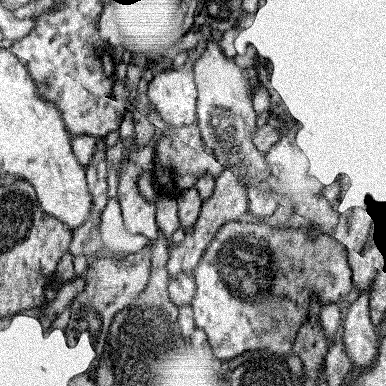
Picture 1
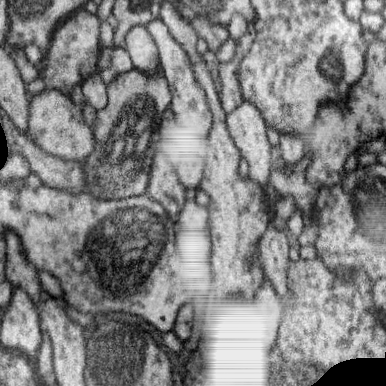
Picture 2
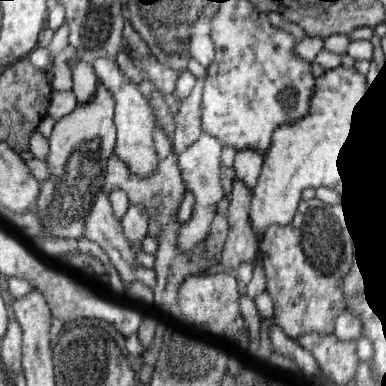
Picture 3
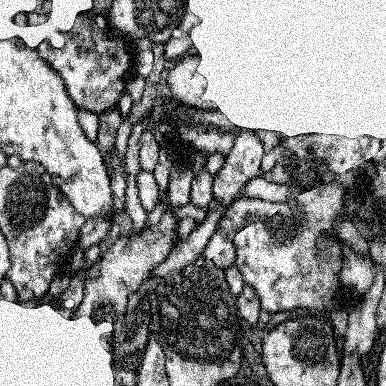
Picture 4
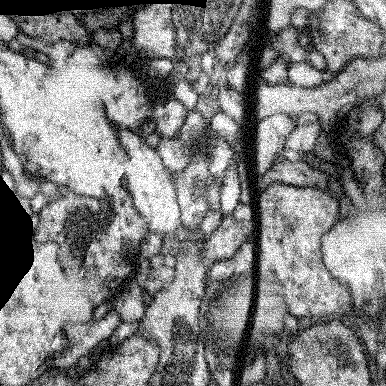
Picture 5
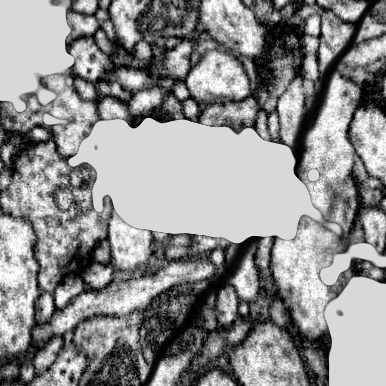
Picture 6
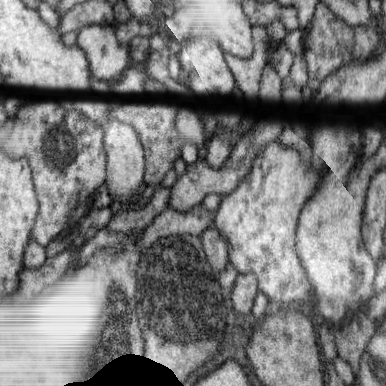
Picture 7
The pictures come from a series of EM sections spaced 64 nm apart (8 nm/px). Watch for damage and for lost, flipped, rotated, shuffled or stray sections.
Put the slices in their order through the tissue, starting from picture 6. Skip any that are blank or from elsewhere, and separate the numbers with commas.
6, 7, 5, 4, 1, 3, 2

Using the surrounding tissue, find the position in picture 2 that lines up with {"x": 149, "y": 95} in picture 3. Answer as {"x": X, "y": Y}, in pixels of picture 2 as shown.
{"x": 197, "y": 56}

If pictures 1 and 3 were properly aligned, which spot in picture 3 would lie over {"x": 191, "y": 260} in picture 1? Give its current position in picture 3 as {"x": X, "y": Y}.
{"x": 132, "y": 281}

